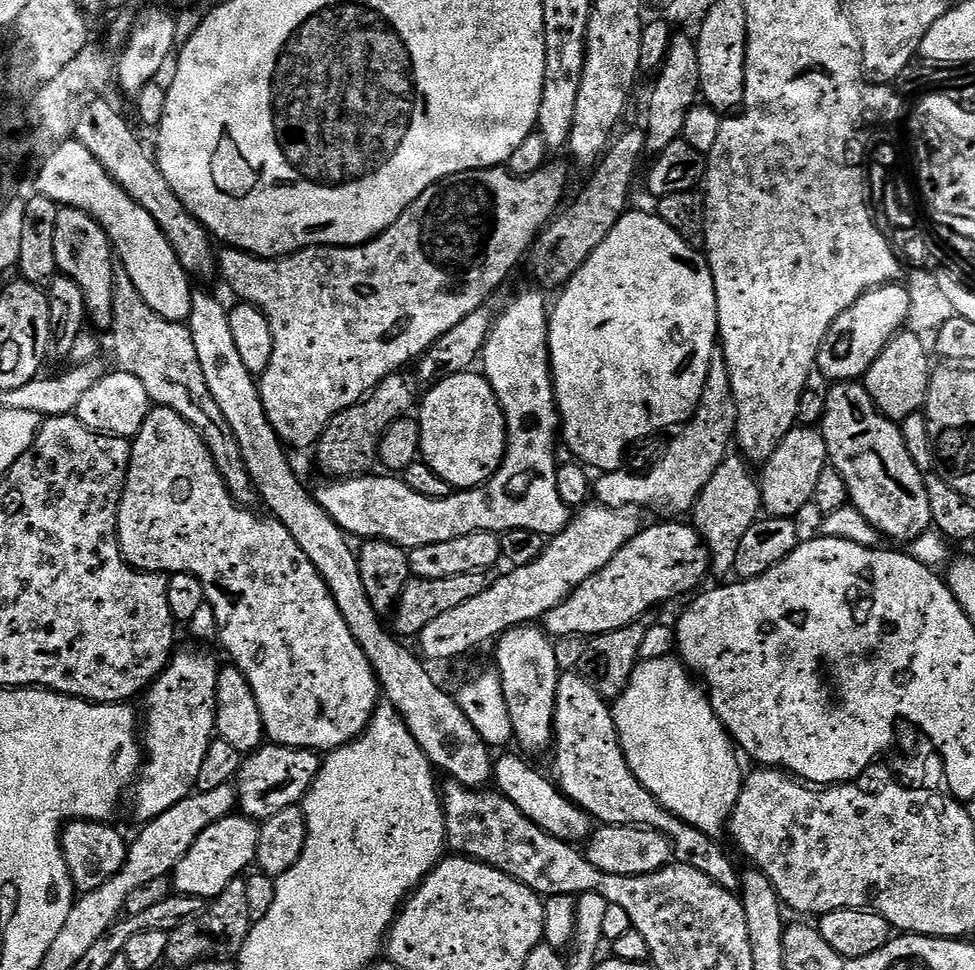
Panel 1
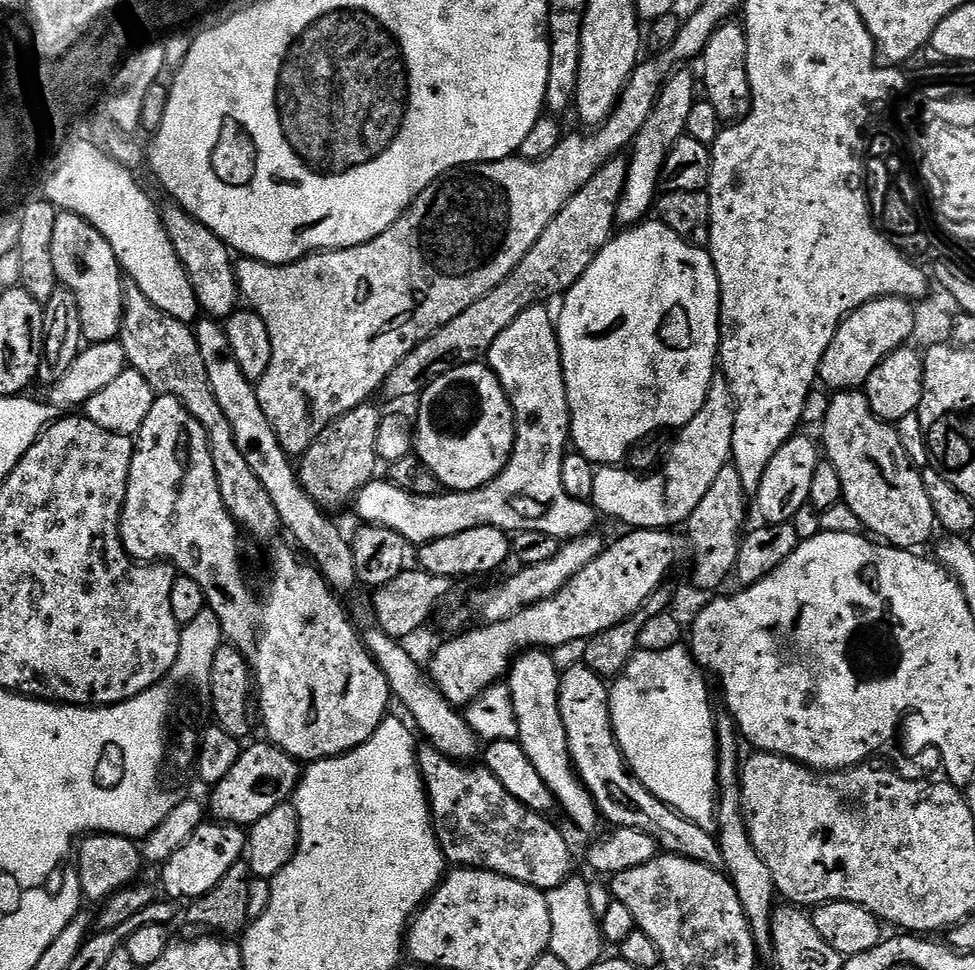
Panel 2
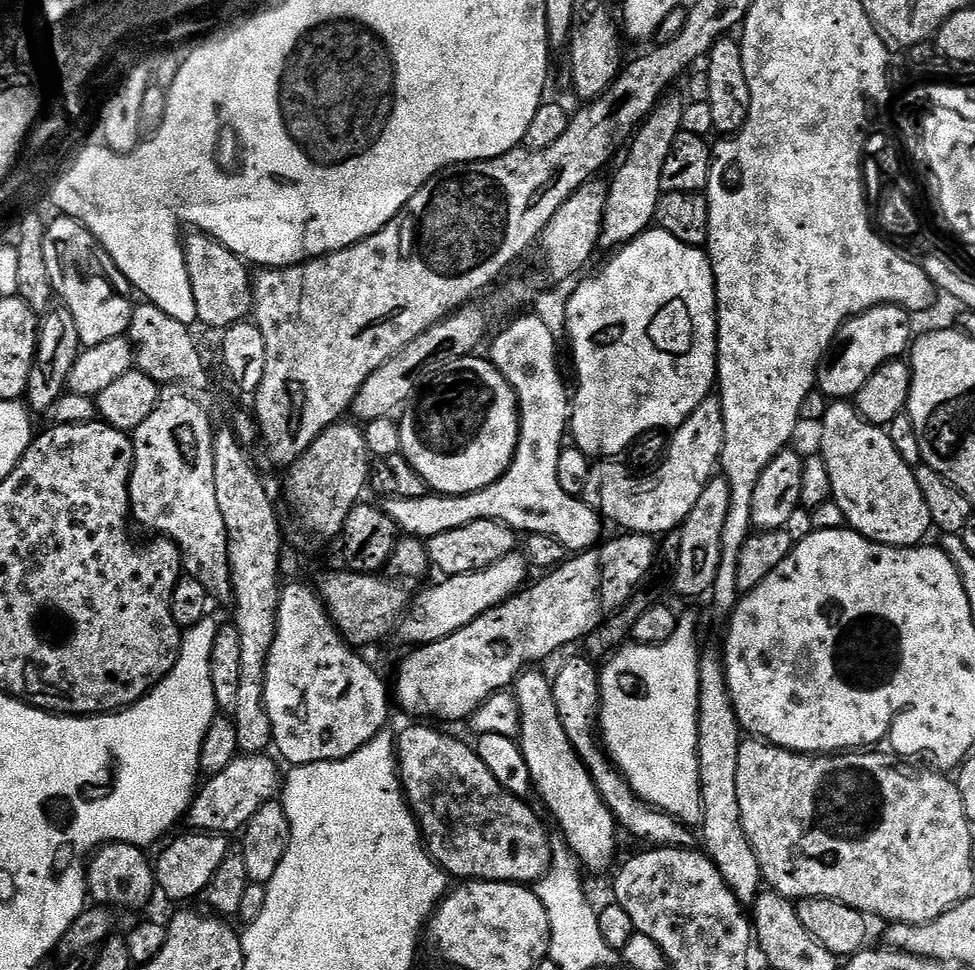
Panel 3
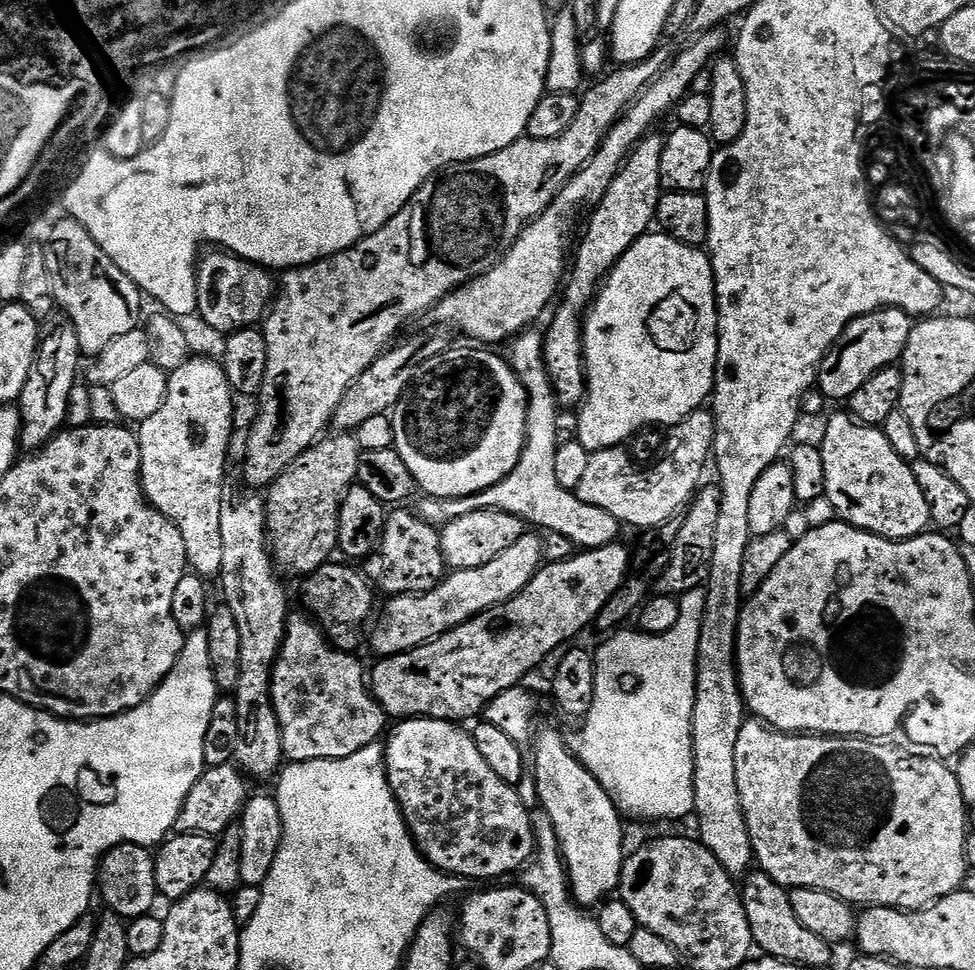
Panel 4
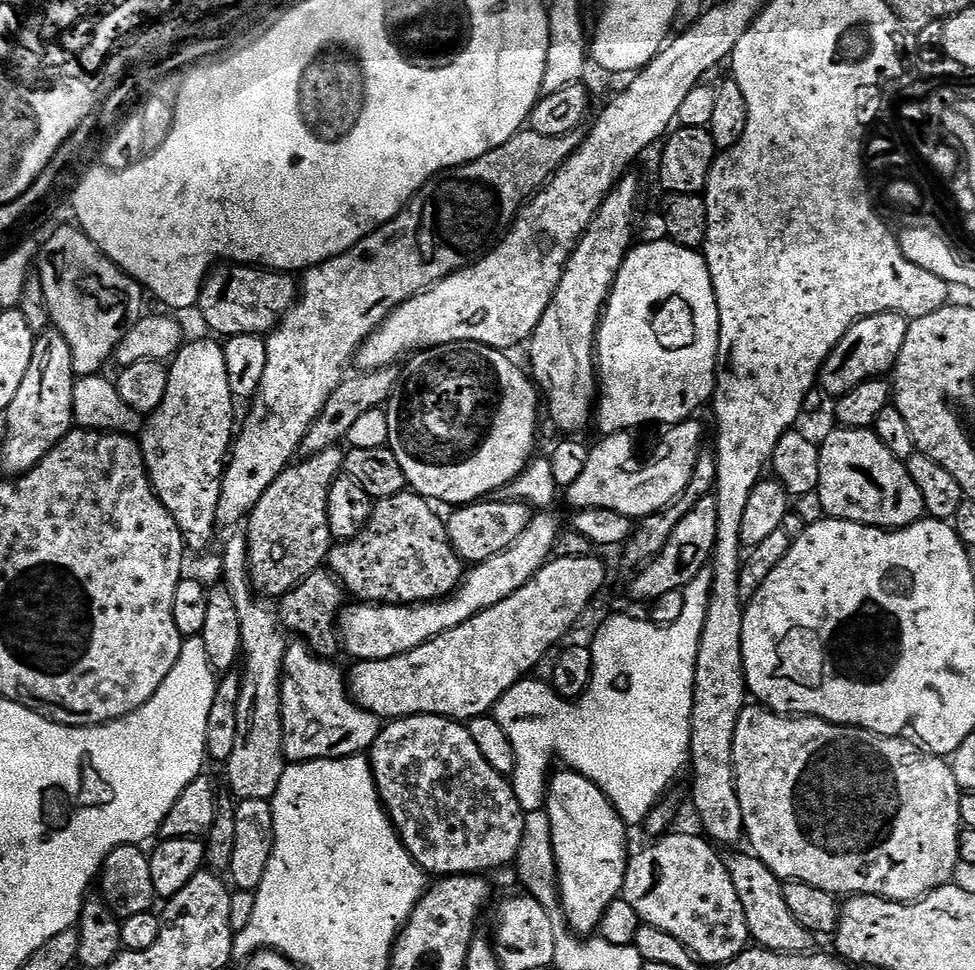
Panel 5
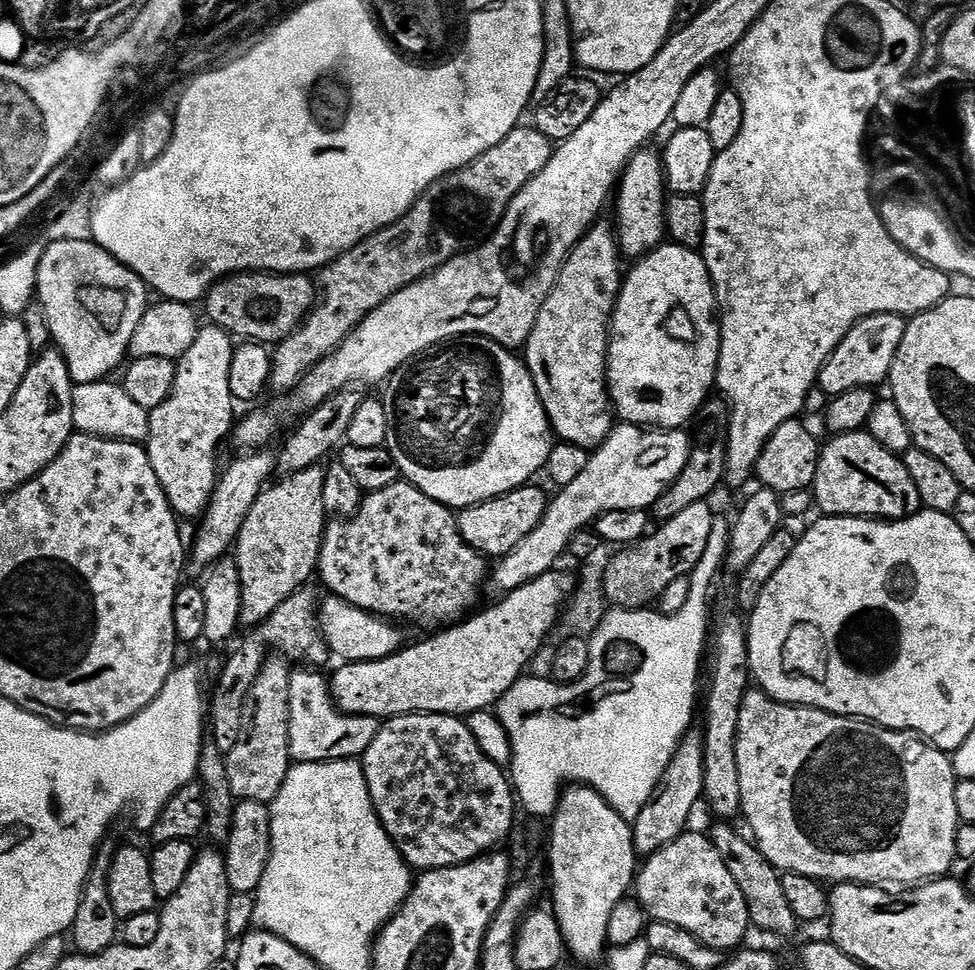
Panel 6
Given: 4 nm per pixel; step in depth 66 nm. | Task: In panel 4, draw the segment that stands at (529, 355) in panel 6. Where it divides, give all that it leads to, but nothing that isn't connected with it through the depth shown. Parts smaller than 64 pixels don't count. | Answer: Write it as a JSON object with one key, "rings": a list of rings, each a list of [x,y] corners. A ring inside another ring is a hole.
{"rings":[[[656,135],[645,136],[633,148],[627,160],[620,165],[620,173],[616,175],[614,182],[610,182],[610,190],[606,190],[599,204],[591,209],[592,221],[588,224],[588,232],[580,244],[580,250],[577,254],[575,251],[571,261],[570,275],[559,301],[560,309],[551,313],[552,325],[544,332],[544,361],[552,376],[556,398],[565,409],[575,409],[586,395],[582,317],[626,250],[630,250],[630,246],[634,246],[638,238],[649,235],[651,228],[648,227],[656,224],[656,211],[662,195],[662,152],[665,142],[663,135]]]}

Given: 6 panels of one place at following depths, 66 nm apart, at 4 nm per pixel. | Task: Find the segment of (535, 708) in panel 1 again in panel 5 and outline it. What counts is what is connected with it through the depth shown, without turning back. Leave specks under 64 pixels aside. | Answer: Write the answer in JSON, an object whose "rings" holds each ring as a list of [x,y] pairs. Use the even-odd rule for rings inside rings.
{"rings":[[[556,770],[551,773],[546,797],[546,811],[554,838],[560,907],[564,909],[564,919],[567,920],[569,928],[577,936],[588,938],[599,929],[602,914],[606,914],[606,906],[610,906],[610,902],[621,899],[630,859],[628,836],[624,833],[626,825],[616,813],[614,805],[608,800],[608,795],[593,780],[586,778],[580,772],[563,771]]]}

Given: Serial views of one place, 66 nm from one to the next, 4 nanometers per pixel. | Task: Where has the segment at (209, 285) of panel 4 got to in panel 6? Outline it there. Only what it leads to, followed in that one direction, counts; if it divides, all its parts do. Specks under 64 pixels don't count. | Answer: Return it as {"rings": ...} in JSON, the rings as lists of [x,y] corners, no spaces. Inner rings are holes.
{"rings":[[[237,272],[235,276],[225,276],[208,289],[206,305],[208,316],[215,327],[226,330],[234,338],[244,342],[255,342],[265,346],[281,344],[300,323],[312,313],[318,299],[318,288],[313,277],[308,274],[281,274],[278,272]]]}

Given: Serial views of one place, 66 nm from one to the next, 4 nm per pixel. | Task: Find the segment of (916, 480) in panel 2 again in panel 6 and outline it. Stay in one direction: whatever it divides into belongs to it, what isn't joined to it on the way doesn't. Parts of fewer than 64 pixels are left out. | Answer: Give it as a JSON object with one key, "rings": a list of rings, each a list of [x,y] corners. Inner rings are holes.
{"rings":[[[867,430],[858,432],[841,432],[831,437],[829,444],[825,443],[820,450],[820,461],[816,471],[816,481],[812,483],[811,491],[814,493],[814,504],[817,509],[821,508],[824,516],[863,516],[865,518],[875,518],[877,520],[904,520],[912,516],[915,512],[921,511],[922,505],[918,498],[918,489],[914,487],[914,481],[910,478],[910,473],[906,471],[903,459],[897,453],[886,450],[874,439]]]}

